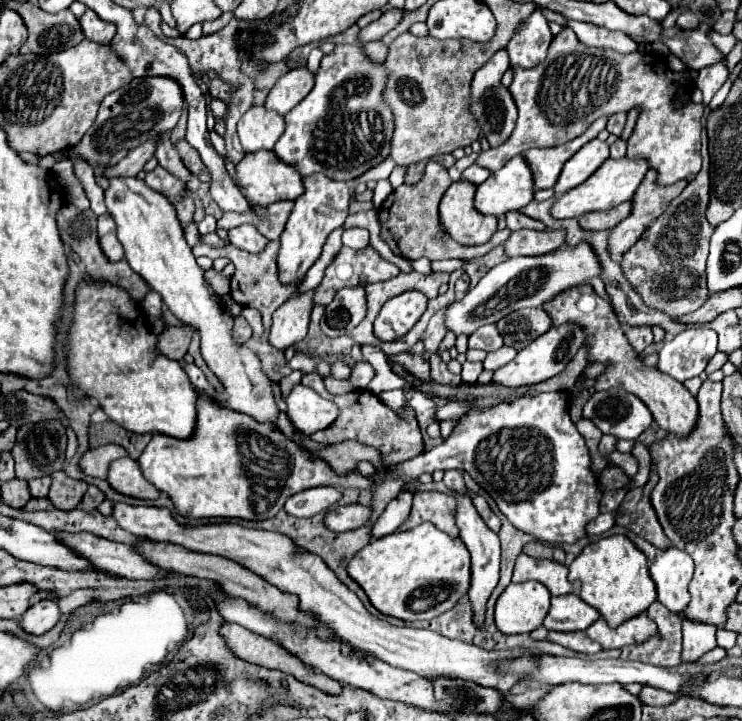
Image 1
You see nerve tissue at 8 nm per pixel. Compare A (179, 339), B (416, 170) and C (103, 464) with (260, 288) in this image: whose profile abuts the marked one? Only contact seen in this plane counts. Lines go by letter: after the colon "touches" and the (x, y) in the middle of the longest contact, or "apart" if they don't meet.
A: apart
B: apart
C: apart

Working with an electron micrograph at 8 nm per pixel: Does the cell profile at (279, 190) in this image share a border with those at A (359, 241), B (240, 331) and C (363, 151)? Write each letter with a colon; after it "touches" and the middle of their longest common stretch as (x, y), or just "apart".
A: apart
B: apart
C: touches (287, 163)

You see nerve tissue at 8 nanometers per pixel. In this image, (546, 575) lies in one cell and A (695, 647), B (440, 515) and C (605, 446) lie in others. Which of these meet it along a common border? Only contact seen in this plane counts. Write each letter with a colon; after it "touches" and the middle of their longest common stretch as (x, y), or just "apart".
A: apart
B: apart
C: apart

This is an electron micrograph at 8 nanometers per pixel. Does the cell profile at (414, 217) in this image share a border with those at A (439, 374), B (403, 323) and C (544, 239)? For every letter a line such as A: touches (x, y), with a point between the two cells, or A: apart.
A: apart
B: apart
C: touches (507, 238)

